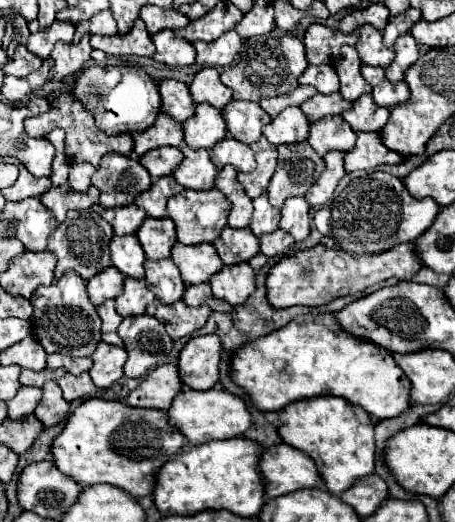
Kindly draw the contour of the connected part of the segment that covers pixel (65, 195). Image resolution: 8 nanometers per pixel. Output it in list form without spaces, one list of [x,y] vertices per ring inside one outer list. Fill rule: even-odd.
[[[61,185],[45,191],[45,195],[41,195],[41,201],[49,211],[55,213],[57,221],[61,223],[69,209],[89,209],[91,205],[95,205],[99,201],[99,191],[97,187],[91,185],[89,191],[79,193],[79,191],[73,191],[73,187],[69,185]]]

